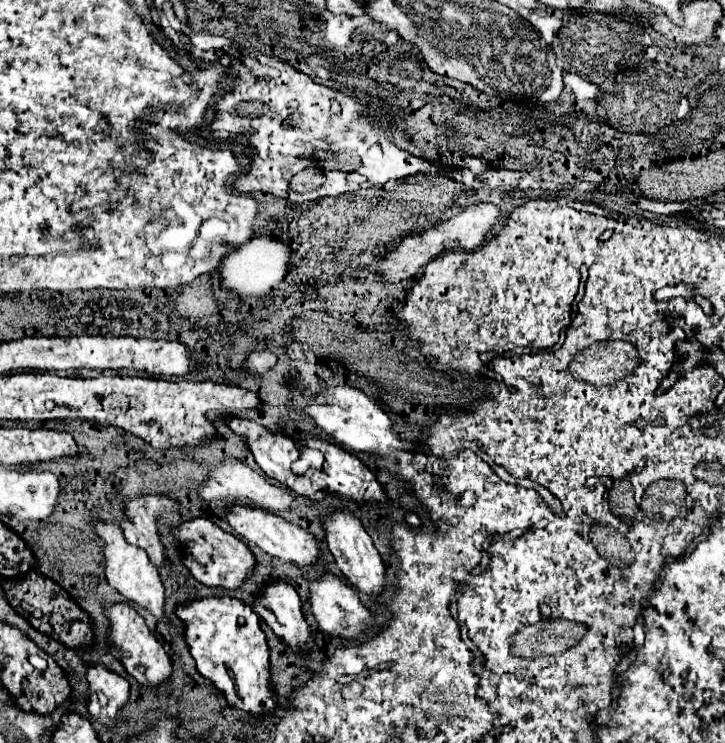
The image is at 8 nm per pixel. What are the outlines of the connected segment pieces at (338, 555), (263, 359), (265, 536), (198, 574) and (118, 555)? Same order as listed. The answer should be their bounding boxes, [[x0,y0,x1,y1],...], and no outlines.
[[322,513,386,597],[244,351,276,375],[226,507,320,569],[174,517,256,591],[96,523,172,627]]

